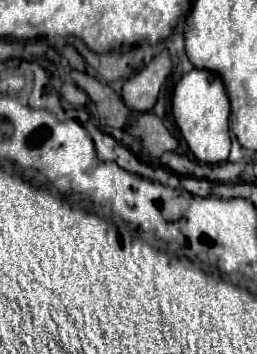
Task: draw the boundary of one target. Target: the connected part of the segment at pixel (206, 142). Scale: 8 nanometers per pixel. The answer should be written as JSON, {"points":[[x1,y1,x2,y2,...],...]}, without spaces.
{"points":[[193,69,181,77,173,91,173,117,191,153,203,163,223,163,229,157,229,99,221,77,207,69]]}

